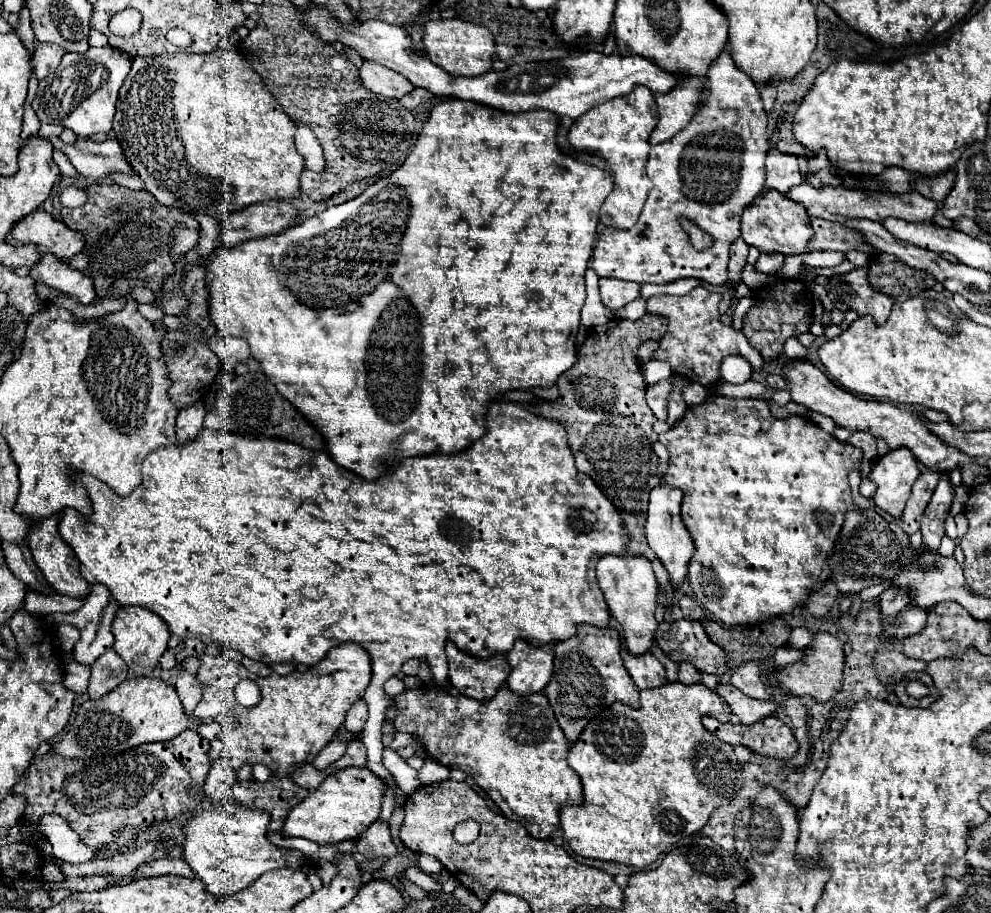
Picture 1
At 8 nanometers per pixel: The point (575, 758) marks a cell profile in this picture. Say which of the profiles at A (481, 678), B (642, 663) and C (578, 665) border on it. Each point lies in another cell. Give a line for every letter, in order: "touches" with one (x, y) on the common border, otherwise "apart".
A: apart
B: touches (660, 685)
C: touches (601, 710)

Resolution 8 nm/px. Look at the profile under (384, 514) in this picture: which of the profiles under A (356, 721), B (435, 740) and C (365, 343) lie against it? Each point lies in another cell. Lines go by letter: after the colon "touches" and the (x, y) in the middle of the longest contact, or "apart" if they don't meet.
A: touches (366, 718)
B: touches (437, 685)
C: touches (415, 455)

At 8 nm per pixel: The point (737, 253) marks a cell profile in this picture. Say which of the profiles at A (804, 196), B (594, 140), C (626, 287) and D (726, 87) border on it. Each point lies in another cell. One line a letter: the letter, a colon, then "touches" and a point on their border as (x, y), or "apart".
A: apart
B: apart
C: apart
D: touches (729, 257)

